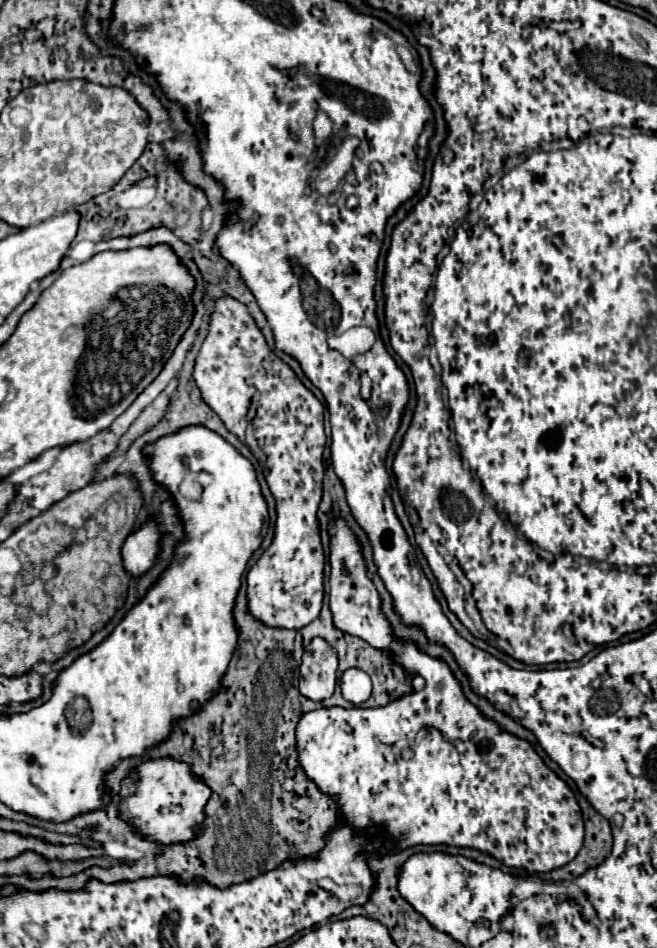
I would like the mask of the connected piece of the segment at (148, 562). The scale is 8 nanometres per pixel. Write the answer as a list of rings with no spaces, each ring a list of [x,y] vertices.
[[[147,519],[135,533],[131,533],[125,539],[121,555],[123,555],[123,563],[125,563],[127,573],[137,577],[153,565],[153,559],[159,549],[159,537],[161,535],[157,531],[155,521]]]

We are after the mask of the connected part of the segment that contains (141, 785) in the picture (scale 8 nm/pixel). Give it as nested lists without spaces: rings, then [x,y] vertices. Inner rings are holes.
[[[161,757],[143,761],[131,769],[131,773],[121,779],[119,795],[119,805],[131,809],[133,831],[165,847],[171,843],[187,843],[199,835],[199,827],[203,825],[203,807],[211,797],[211,787],[191,775],[189,763]]]

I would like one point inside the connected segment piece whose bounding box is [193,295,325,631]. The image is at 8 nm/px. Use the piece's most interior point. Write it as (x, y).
(235, 370)

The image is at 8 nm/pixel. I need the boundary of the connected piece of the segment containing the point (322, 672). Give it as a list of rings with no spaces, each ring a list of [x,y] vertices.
[[[315,637],[303,653],[299,669],[299,691],[311,701],[323,701],[333,695],[337,681],[337,655],[325,639]]]

